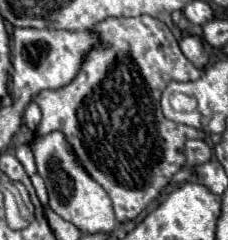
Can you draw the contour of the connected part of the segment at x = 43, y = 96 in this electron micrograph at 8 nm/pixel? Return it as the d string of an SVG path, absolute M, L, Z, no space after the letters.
M153 16L105 18L103 22L95 24L93 32L99 36L99 44L95 44L85 54L77 76L59 90L43 90L35 96L35 102L43 112L43 118L37 126L37 136L45 136L53 130L65 132L83 168L109 194L117 220L127 222L137 218L149 206L149 202L153 202L161 194L171 176L183 168L185 142L191 138L205 136L205 132L197 128L189 128L185 124L167 120L159 104L161 92L165 90L169 80L177 82L197 80L203 74L203 70L183 56L173 32Z

